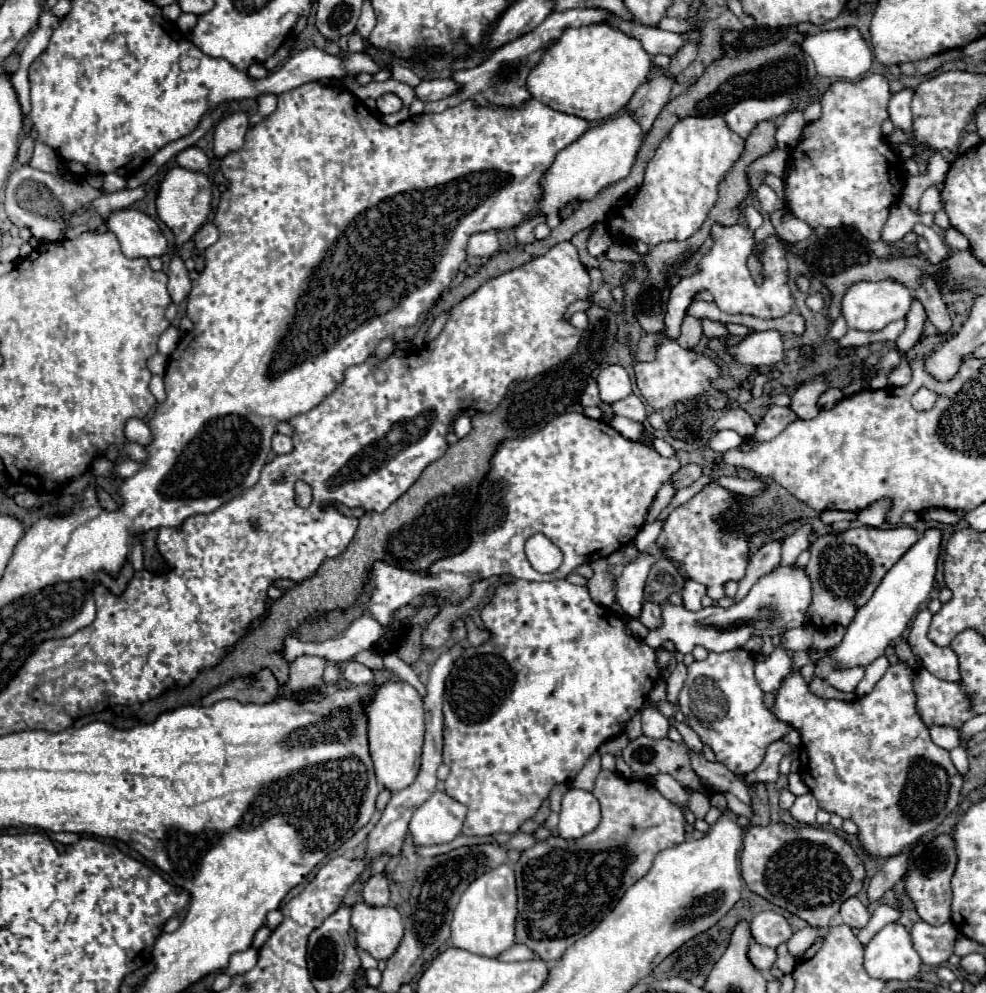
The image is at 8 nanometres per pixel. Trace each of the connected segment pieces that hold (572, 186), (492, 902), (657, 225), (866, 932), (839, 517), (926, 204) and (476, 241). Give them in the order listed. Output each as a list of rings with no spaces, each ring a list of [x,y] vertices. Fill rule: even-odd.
[[[621,110],[617,116],[595,124],[579,140],[563,148],[541,180],[545,196],[539,202],[539,212],[547,214],[547,226],[555,228],[561,222],[559,212],[567,202],[575,198],[593,198],[595,194],[599,194],[599,190],[611,186],[611,182],[623,180],[629,174],[643,140],[645,132],[641,124],[635,120],[635,114],[629,110]]]
[[[501,864],[479,878],[475,878],[463,892],[451,922],[451,942],[467,952],[495,958],[503,950],[515,944],[515,914],[517,914],[517,890],[515,874],[509,864]]]
[[[721,116],[683,118],[683,122],[673,126],[647,164],[645,180],[635,200],[613,212],[611,222],[607,222],[609,234],[631,242],[641,240],[649,248],[667,240],[687,240],[701,228],[709,210],[715,206],[719,184],[741,158],[743,150],[745,138],[735,134]]]
[[[879,904],[879,906],[875,908],[875,912],[871,914],[869,924],[859,932],[859,942],[861,942],[861,944],[867,944],[885,924],[899,920],[899,916],[901,916],[901,910],[897,910],[897,908],[893,908],[893,906],[887,906],[887,904]]]
[[[827,510],[820,513],[820,518],[825,524],[832,524],[834,522],[843,521],[843,520],[855,520],[857,519],[857,512],[849,511],[839,511],[839,510]]]
[[[935,186],[927,188],[925,194],[921,196],[919,200],[919,208],[917,208],[917,214],[923,214],[923,212],[939,212],[943,210],[943,198],[941,198],[941,190],[937,190]]]
[[[483,232],[483,234],[473,234],[469,238],[469,246],[467,246],[467,254],[469,256],[483,256],[489,258],[493,254],[499,252],[499,242],[497,242],[497,234],[495,232]]]

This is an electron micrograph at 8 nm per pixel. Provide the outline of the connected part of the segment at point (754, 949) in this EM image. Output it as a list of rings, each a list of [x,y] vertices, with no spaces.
[[[751,942],[751,944],[749,944],[749,950],[747,950],[747,956],[749,956],[751,964],[753,964],[757,970],[765,972],[765,970],[769,970],[769,968],[775,966],[777,952],[771,950],[769,946],[761,946],[761,944],[757,944],[757,942]]]

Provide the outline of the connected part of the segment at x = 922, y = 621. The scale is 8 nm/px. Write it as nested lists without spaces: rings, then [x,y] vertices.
[[[921,610],[917,614],[917,618],[913,620],[913,626],[909,632],[913,652],[921,658],[923,668],[927,668],[937,678],[947,680],[947,682],[961,682],[957,654],[953,652],[951,646],[941,648],[929,640],[929,636],[927,636],[929,624],[931,624],[931,612]]]

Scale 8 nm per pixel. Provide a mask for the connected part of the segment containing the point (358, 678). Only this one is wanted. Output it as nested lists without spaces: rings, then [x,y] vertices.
[[[349,662],[347,668],[343,670],[343,678],[349,684],[365,684],[365,682],[371,682],[373,672],[367,666],[359,664],[359,662]]]

